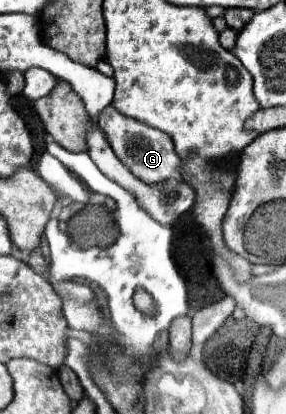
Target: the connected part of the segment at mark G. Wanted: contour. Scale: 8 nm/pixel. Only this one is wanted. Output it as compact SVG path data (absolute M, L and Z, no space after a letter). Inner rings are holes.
M113 105L105 107L99 117L97 117L97 125L103 131L107 143L111 145L111 149L115 151L115 155L123 161L123 165L141 181L145 183L157 183L157 181L167 181L167 179L181 179L177 165L179 165L179 155L173 149L173 141L167 133L143 125L137 119L131 119L123 113L119 113Z

